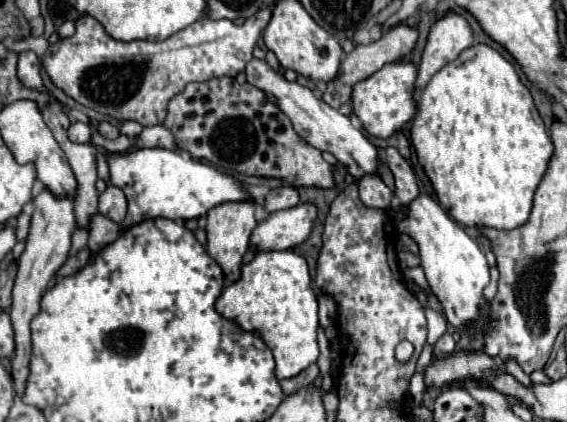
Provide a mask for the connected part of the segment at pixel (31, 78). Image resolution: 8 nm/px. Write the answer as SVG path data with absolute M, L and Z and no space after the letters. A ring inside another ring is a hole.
M26 50L18 56L18 72L16 74L18 74L20 82L24 82L24 86L28 86L32 90L48 92L42 82L42 76L40 76L40 60L34 52Z

